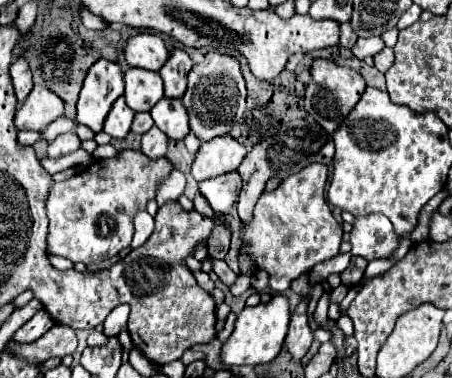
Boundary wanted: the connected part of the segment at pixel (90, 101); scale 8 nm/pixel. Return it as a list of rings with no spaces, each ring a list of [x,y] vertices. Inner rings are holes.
[[[95,61],[91,65],[77,101],[77,123],[101,131],[113,101],[123,95],[123,73],[115,61]]]

